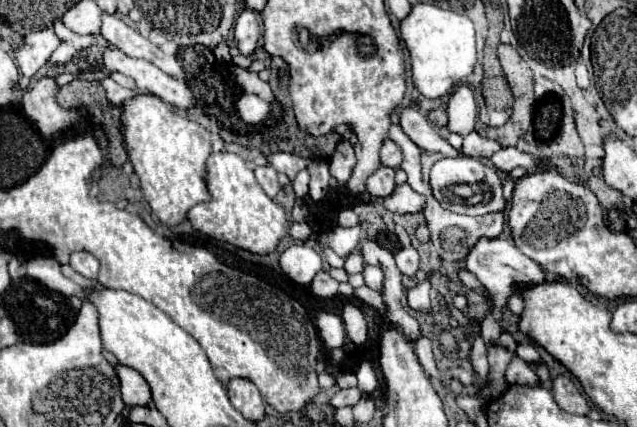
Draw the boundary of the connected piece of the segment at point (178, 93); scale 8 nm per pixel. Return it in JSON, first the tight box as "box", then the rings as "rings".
{"box":[103,47,195,109],"rings":[[[107,47],[103,53],[103,59],[105,59],[107,69],[119,71],[119,73],[135,79],[135,83],[141,91],[151,93],[175,107],[191,109],[195,105],[193,95],[191,95],[189,87],[185,85],[185,81],[165,75],[159,67],[155,67],[149,61],[127,57],[123,51],[117,51],[115,47]]]}

